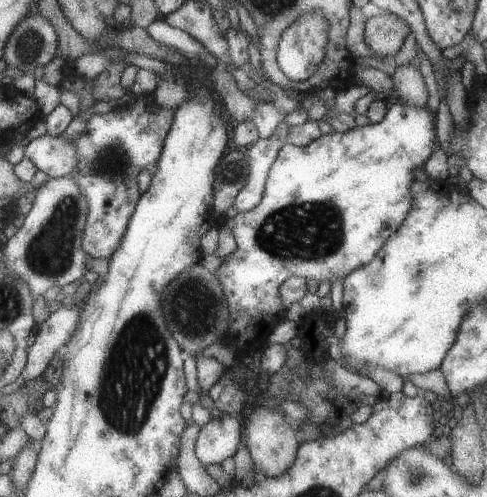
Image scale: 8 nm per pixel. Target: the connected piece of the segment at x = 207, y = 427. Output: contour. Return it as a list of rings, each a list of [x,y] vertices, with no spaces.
[[[226,414],[210,419],[201,427],[195,444],[195,453],[200,462],[204,466],[220,464],[226,458],[233,457],[240,448],[243,427],[237,415]]]

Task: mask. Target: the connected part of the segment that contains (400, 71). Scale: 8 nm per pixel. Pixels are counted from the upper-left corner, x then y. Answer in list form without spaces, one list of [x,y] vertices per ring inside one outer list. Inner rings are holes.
[[[410,64],[396,68],[391,76],[395,82],[394,94],[411,105],[426,107],[428,94],[422,79],[420,69],[413,68]]]

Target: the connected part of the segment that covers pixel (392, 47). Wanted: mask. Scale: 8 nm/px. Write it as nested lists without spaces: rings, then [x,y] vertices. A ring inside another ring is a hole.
[[[388,12],[368,18],[365,21],[364,40],[371,56],[386,58],[394,56],[404,44],[410,28],[405,21]]]

